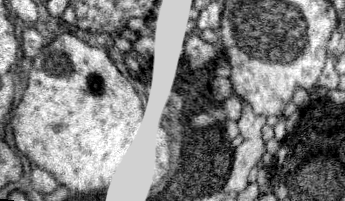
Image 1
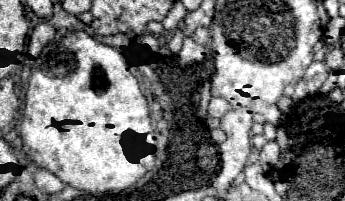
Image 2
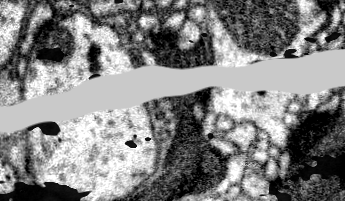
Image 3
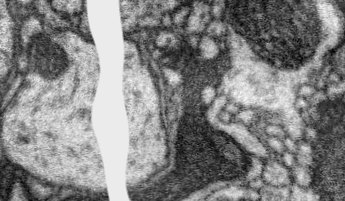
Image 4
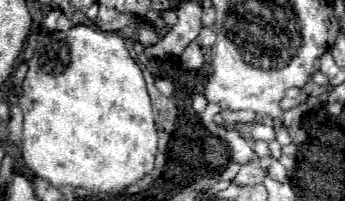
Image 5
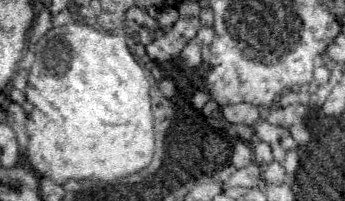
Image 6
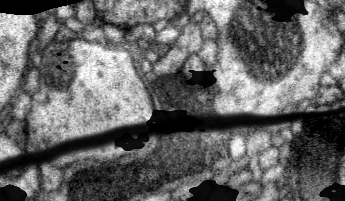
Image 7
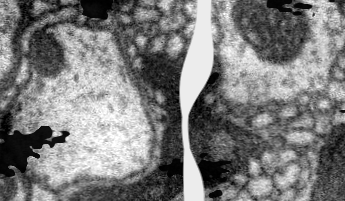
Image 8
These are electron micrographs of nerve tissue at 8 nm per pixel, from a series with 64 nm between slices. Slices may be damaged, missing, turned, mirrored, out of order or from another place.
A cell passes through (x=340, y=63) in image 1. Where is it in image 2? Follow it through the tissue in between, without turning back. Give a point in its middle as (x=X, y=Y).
(x=335, y=59)

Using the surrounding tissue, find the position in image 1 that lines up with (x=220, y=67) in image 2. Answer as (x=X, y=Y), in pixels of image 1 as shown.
(x=234, y=66)

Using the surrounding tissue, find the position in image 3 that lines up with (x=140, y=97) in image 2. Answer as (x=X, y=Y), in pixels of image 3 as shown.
(x=143, y=112)

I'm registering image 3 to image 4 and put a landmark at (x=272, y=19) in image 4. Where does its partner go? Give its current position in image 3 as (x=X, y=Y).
(x=253, y=7)

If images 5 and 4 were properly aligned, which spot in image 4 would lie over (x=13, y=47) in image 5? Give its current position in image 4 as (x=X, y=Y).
(x=5, y=46)

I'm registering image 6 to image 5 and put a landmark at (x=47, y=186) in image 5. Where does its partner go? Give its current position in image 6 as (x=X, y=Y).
(x=49, y=183)

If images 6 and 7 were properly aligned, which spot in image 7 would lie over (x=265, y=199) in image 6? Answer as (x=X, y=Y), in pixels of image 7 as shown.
(x=260, y=185)

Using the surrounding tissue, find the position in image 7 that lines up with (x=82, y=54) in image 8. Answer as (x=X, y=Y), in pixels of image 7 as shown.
(x=95, y=66)

